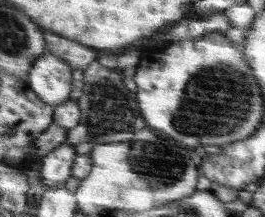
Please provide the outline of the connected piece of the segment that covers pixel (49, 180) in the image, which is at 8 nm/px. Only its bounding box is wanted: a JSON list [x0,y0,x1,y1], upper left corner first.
[40,143,77,190]

